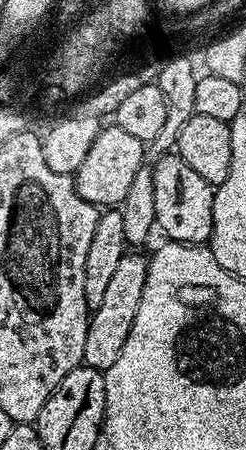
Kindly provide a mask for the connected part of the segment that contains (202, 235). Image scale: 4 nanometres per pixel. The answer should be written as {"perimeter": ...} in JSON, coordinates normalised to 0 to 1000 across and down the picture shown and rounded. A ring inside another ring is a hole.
{"perimeter":[[[711,342],[654,347],[626,364],[626,476],[634,507],[671,516],[683,533],[744,542],[829,542],[862,529],[866,411],[789,387],[756,360]]]}

